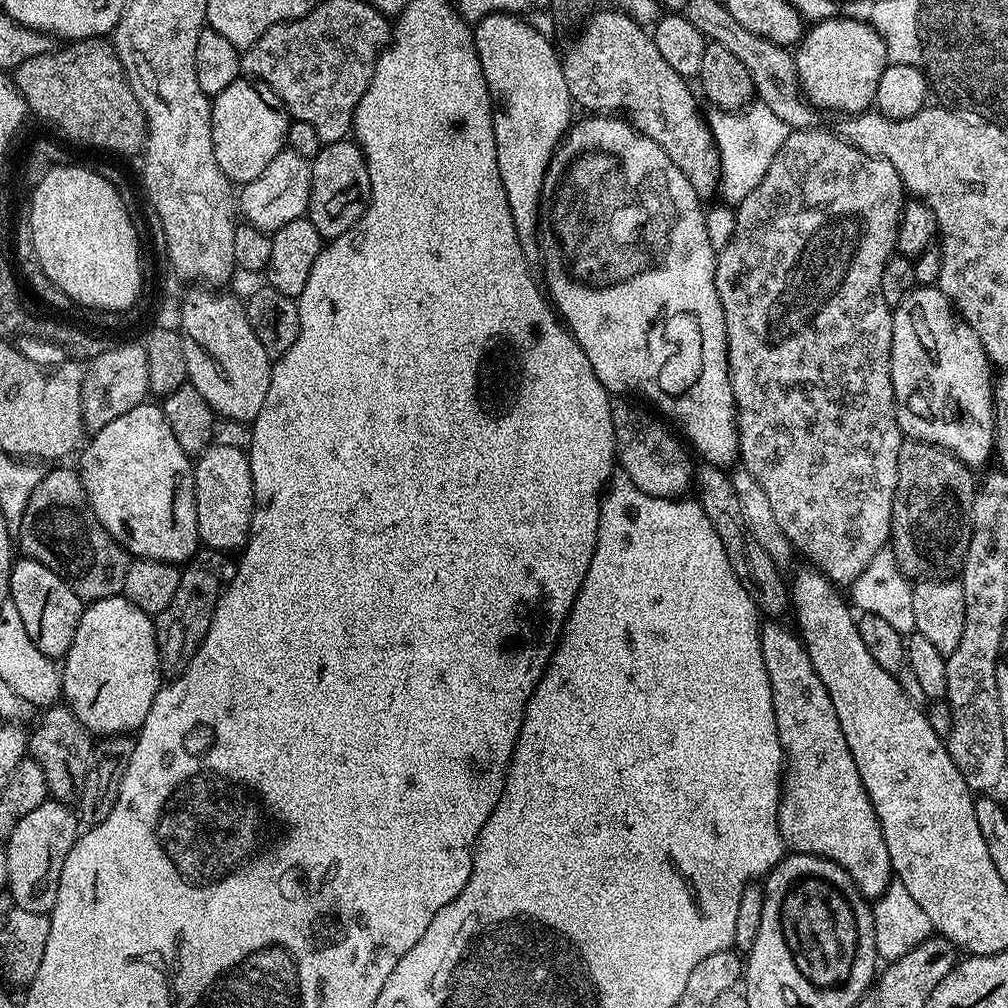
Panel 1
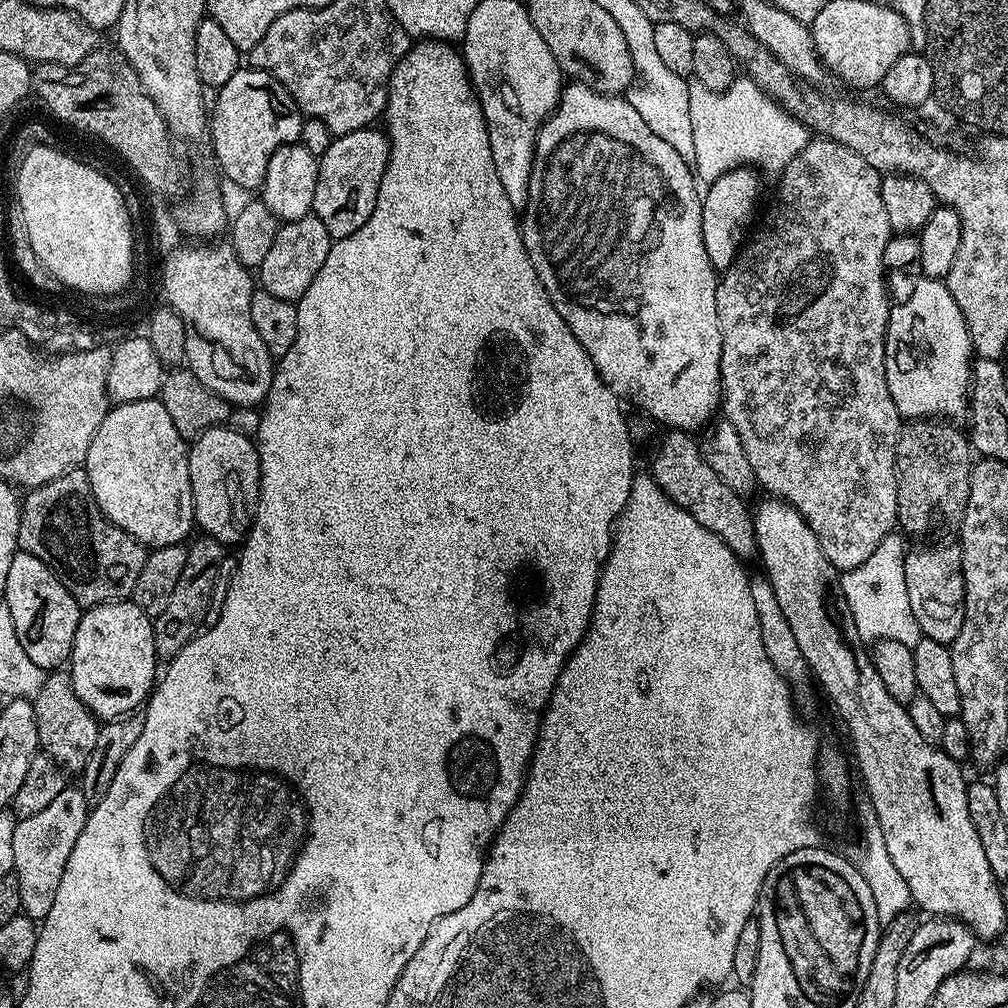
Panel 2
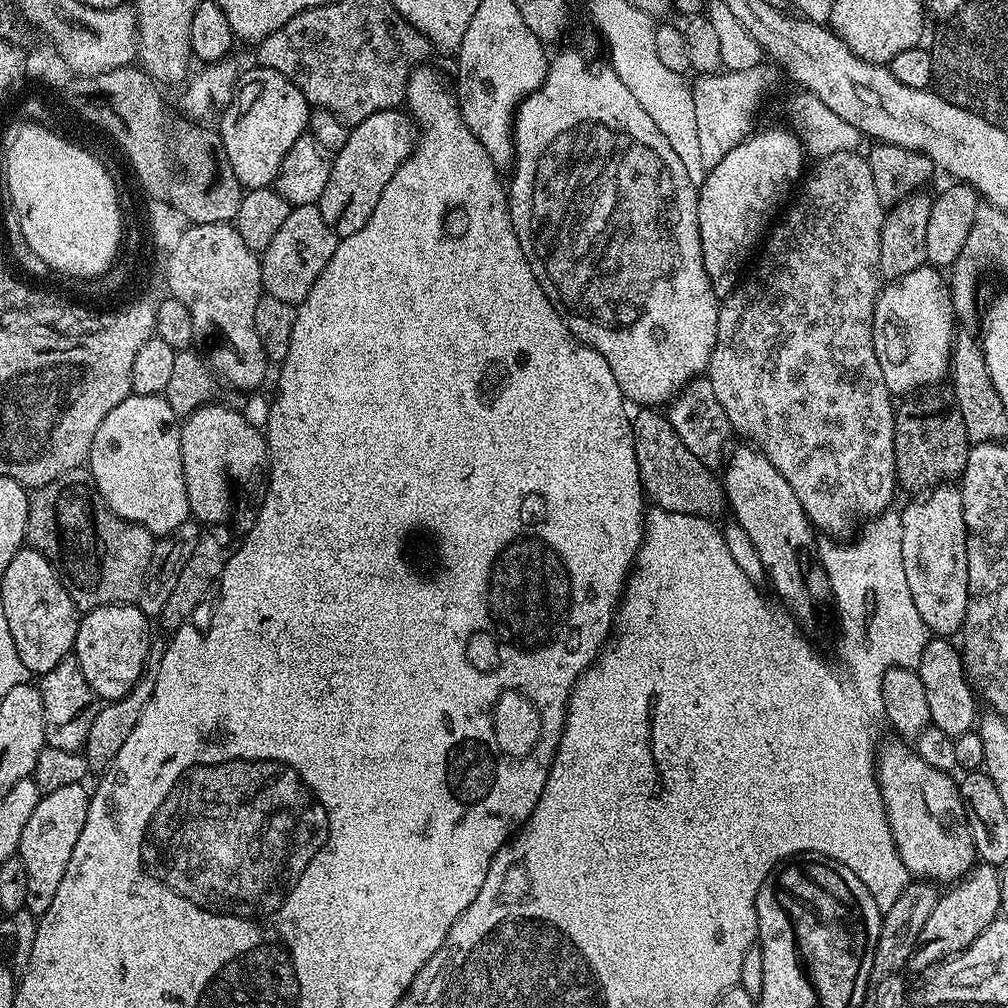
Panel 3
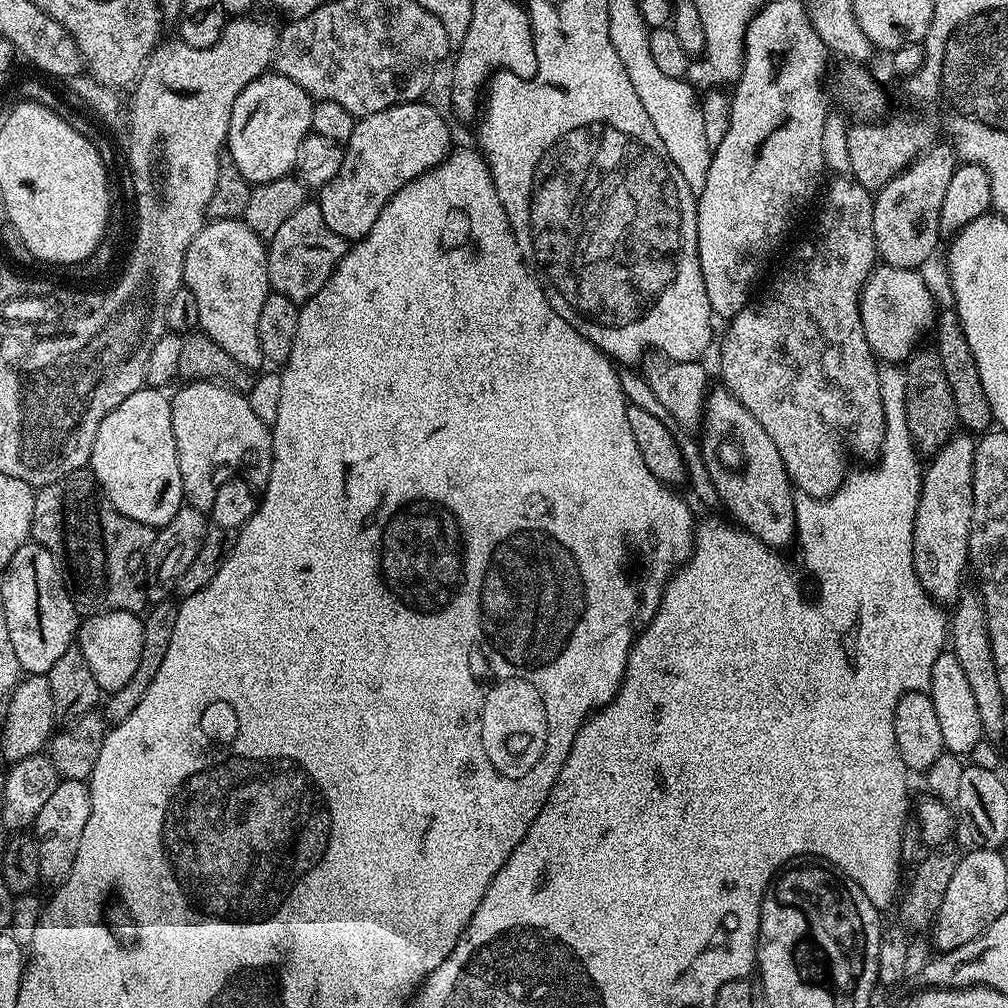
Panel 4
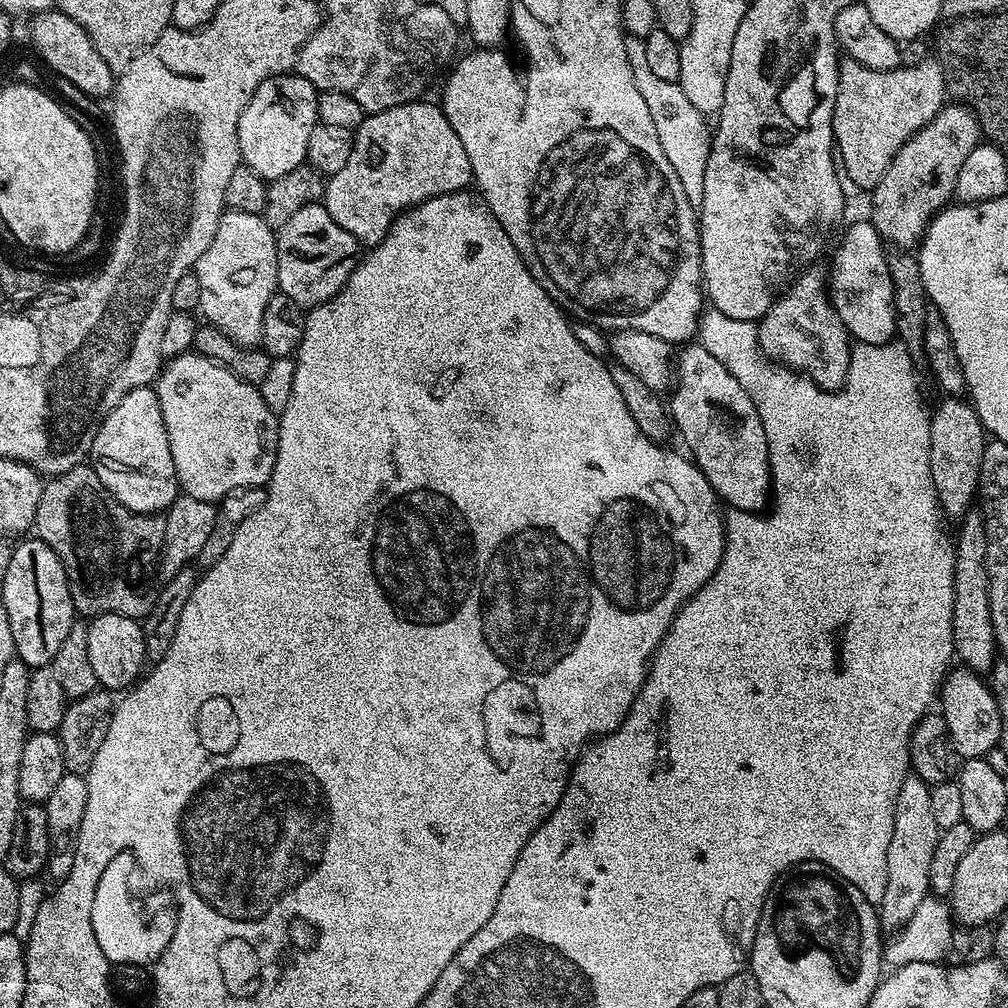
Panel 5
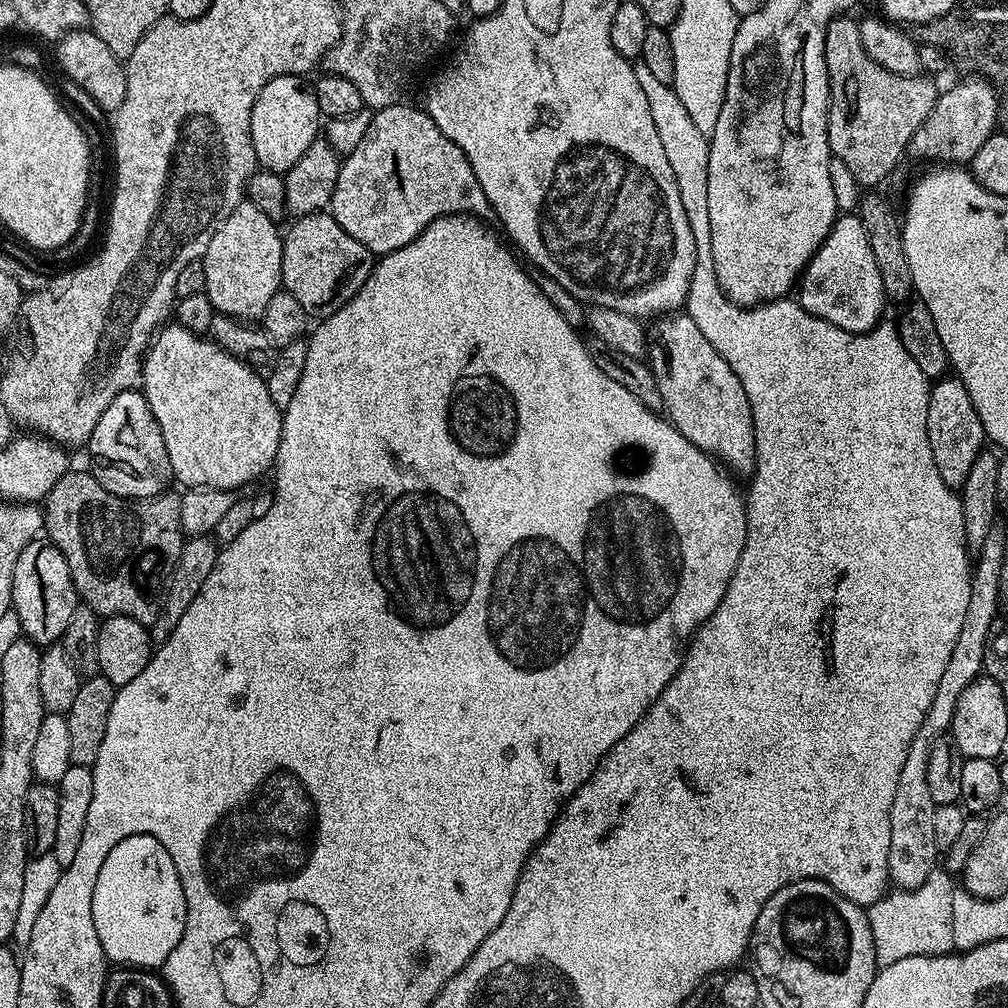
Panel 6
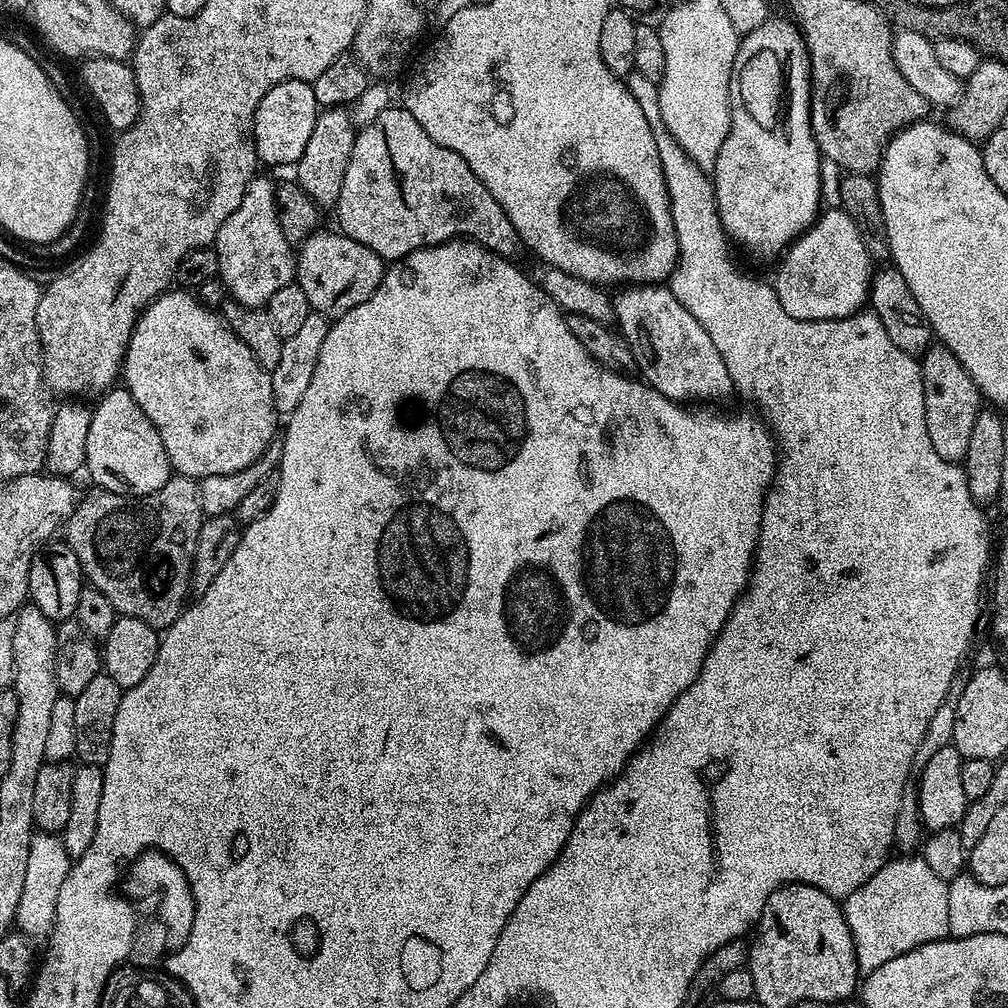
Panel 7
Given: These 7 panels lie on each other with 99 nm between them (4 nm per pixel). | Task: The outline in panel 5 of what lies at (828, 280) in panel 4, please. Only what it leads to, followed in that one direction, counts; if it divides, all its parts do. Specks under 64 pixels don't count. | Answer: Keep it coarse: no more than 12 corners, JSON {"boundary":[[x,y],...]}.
{"boundary":[[801,271],[758,321],[769,360],[835,390],[853,341],[825,273]]}

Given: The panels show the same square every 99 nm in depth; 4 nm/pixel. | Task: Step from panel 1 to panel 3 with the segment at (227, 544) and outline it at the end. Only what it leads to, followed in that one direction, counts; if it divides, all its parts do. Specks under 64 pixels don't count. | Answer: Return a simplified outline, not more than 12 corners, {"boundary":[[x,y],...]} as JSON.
{"boundary":[[222,402],[183,417],[188,511],[216,526],[268,483],[268,441]]}

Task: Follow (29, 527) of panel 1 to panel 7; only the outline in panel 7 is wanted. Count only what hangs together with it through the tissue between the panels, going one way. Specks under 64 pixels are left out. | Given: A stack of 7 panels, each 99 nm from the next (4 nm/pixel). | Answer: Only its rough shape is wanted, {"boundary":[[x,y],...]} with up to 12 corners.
{"boundary":[[199,483],[92,490],[66,543],[117,614],[163,630],[190,596]]}

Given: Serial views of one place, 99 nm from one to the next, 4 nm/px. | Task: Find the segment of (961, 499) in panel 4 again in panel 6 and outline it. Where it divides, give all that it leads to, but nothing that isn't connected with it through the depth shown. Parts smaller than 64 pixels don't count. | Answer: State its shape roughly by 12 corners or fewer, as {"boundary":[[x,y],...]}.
{"boundary":[[963,380],[931,385],[926,434],[958,490],[986,437]]}

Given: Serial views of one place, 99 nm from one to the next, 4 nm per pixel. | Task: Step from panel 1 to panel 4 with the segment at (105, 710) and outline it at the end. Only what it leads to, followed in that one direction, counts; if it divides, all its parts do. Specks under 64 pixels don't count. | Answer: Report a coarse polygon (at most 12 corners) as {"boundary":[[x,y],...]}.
{"boundary":[[98,612],[78,646],[101,693],[122,690],[142,662],[144,621]]}

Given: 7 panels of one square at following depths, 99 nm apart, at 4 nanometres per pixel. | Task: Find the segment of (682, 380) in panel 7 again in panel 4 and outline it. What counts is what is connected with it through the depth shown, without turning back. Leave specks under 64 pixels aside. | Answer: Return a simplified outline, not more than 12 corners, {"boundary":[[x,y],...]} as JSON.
{"boundary":[[727,388],[698,441],[720,503],[772,548],[796,538],[796,496],[770,434]]}

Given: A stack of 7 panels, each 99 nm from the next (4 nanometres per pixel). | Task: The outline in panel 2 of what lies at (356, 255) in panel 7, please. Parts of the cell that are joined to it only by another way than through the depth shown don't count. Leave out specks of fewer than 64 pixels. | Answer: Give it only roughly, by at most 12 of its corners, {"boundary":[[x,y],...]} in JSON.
{"boundary":[[315,214],[281,223],[259,287],[298,302],[333,243]]}

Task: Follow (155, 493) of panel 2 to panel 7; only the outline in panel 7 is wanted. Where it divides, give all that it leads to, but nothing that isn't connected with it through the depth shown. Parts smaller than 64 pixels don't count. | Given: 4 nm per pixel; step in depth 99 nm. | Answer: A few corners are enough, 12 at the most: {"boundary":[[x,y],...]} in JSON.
{"boundary":[[127,388],[92,408],[86,472],[119,496],[162,490],[166,446]]}

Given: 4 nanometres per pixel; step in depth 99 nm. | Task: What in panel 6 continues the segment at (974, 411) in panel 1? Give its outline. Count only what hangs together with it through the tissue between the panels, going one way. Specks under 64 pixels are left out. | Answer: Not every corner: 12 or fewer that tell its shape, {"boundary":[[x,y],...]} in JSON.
{"boundary":[[841,215],[798,281],[800,307],[847,332],[885,315],[859,215]]}

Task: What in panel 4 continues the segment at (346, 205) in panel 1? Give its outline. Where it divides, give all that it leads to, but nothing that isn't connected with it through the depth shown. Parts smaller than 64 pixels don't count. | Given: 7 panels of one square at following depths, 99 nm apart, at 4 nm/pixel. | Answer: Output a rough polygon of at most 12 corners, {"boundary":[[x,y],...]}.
{"boundary":[[424,103],[357,119],[318,189],[326,226],[370,234],[402,186],[448,159]]}

